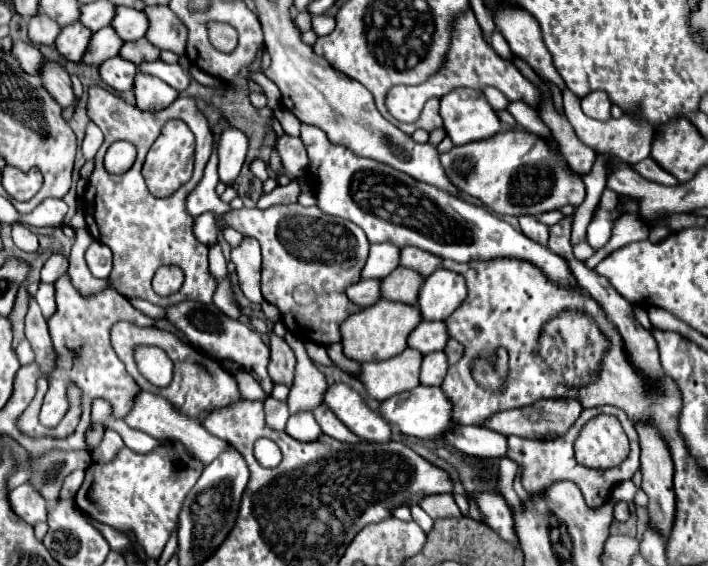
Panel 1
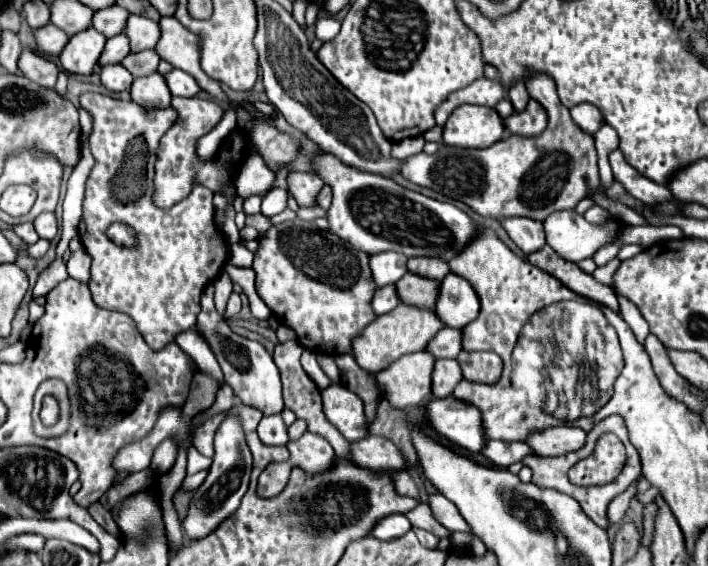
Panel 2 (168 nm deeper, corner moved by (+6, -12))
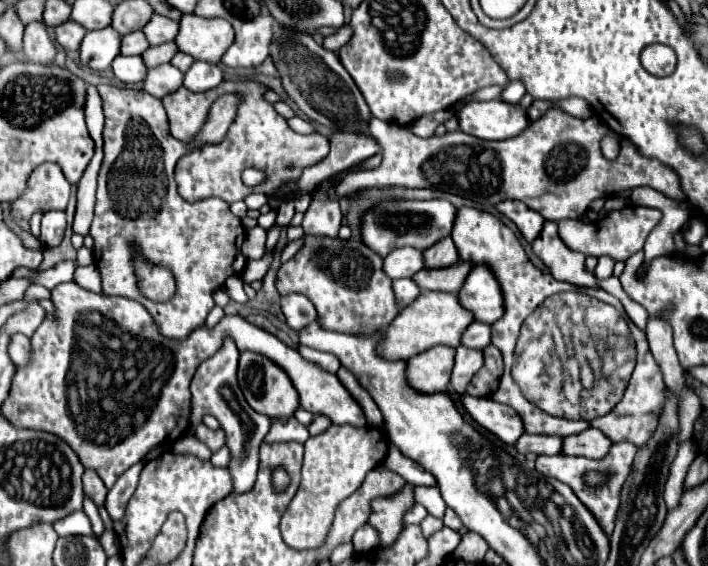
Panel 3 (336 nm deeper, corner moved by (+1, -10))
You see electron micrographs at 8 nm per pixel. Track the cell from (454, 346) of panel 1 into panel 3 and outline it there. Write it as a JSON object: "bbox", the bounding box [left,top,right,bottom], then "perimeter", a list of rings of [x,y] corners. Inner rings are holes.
{"bbox":[467,344,503,396],"perimeter":[[[493,344],[487,346],[483,352],[485,352],[485,364],[479,370],[479,374],[475,374],[475,378],[467,386],[467,394],[471,394],[471,396],[491,394],[497,388],[499,378],[503,374],[503,358],[501,358],[501,352]]]}

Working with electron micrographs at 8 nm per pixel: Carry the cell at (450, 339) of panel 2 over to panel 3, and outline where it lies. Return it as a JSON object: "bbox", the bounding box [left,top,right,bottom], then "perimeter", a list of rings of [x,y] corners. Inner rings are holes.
{"bbox":[461,322,493,350],"perimeter":[[[473,322],[473,324],[469,326],[469,330],[467,330],[467,334],[463,334],[463,342],[461,342],[461,344],[481,350],[481,348],[485,348],[485,346],[491,344],[491,338],[493,338],[493,334],[491,334],[491,324]]]}

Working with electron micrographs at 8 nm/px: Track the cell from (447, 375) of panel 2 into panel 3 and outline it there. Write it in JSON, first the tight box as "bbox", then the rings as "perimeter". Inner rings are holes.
{"bbox":[451,346,483,392],"perimeter":[[[459,346],[457,356],[455,356],[455,366],[451,374],[451,388],[455,392],[465,392],[467,384],[475,376],[475,372],[483,366],[483,350]]]}

